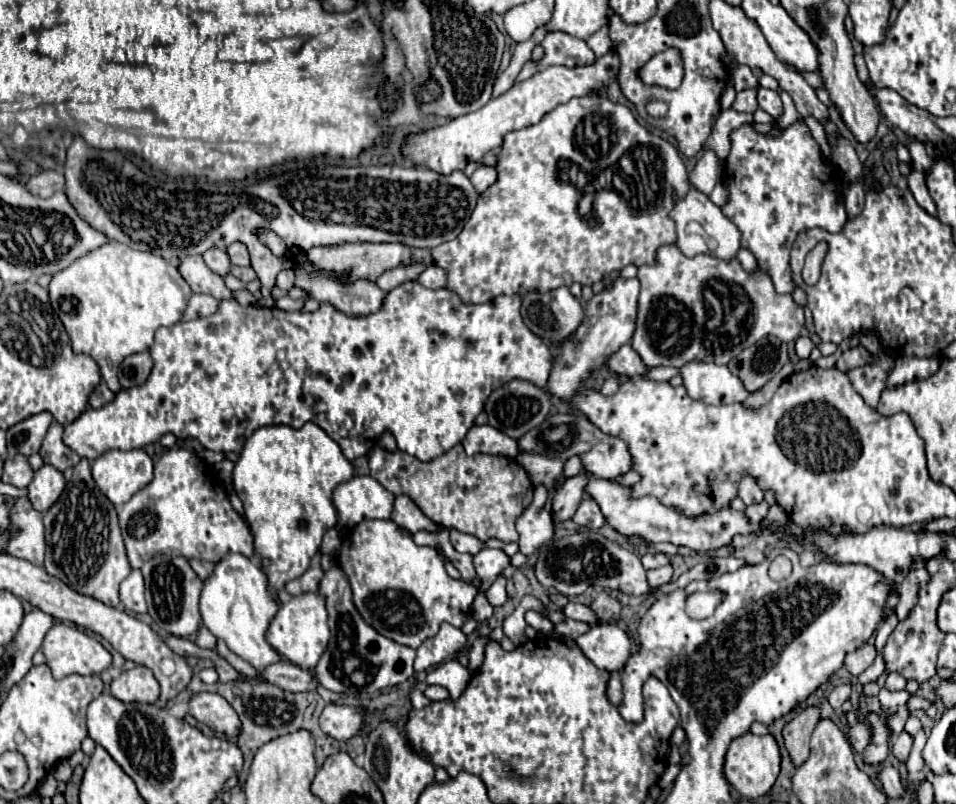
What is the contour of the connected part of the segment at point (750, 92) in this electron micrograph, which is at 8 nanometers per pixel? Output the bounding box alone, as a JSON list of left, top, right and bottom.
[732,89,758,113]

